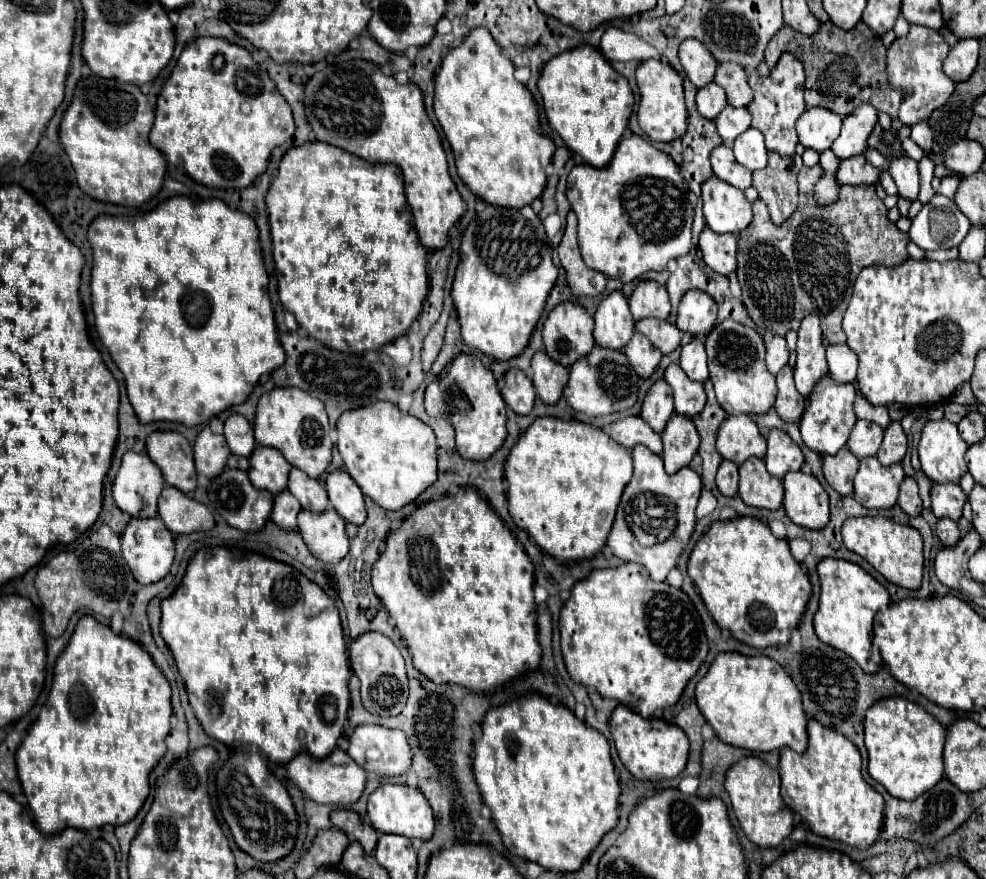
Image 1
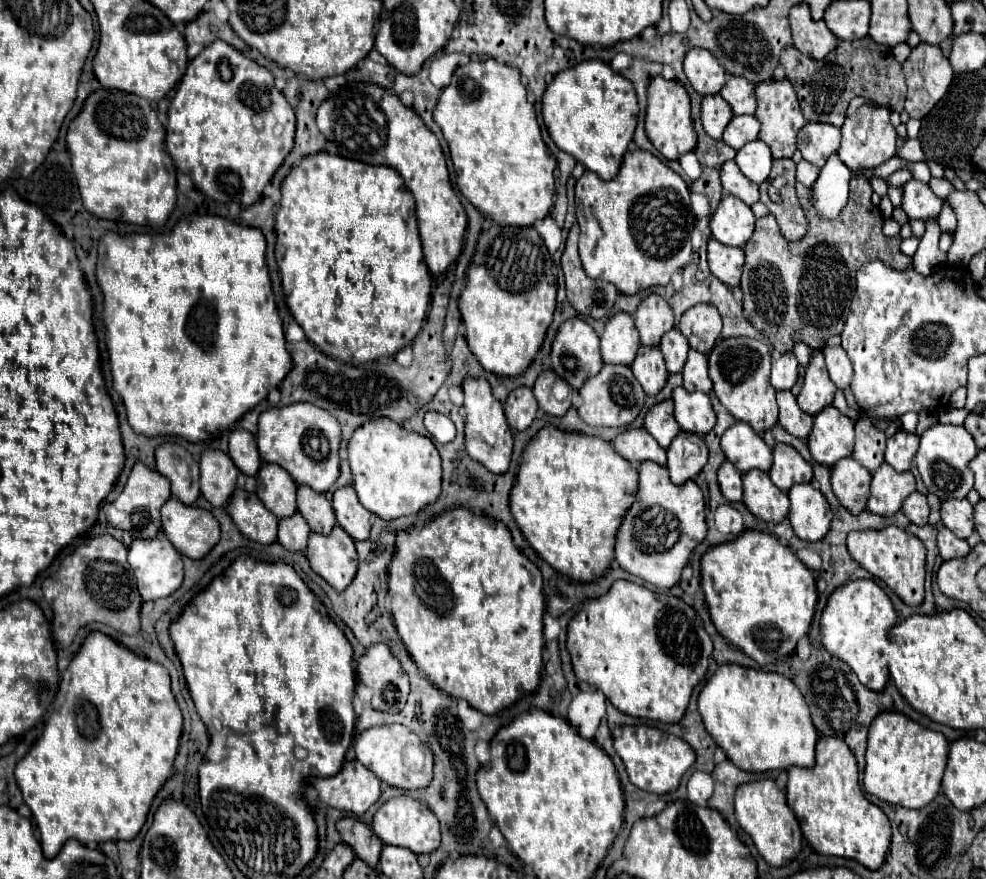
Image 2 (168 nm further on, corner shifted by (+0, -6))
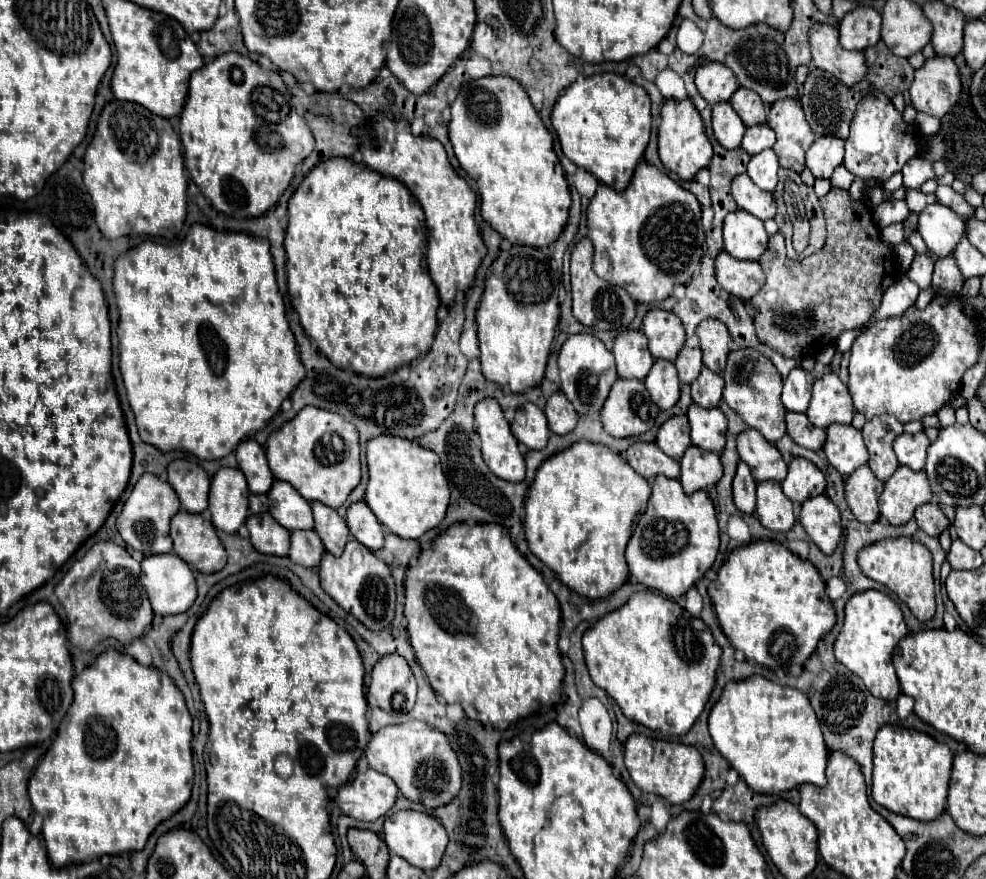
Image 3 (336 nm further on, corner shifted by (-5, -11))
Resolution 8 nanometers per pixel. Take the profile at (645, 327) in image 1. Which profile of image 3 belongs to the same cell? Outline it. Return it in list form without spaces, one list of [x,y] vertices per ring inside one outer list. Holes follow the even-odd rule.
[[[682,346],[682,350],[678,352],[674,366],[678,370],[678,378],[680,382],[692,384],[692,380],[698,376],[700,368],[702,368],[702,352],[700,348],[690,348],[690,346]]]

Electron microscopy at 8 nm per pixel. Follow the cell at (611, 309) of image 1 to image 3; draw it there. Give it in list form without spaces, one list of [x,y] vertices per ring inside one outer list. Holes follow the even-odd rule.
[[[626,330],[614,338],[612,354],[616,358],[616,370],[620,378],[644,380],[650,372],[654,358],[648,350],[648,340],[640,330]]]

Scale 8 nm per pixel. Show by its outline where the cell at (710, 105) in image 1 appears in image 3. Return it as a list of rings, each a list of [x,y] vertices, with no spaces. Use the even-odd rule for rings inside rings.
[[[720,102],[712,108],[712,130],[724,148],[738,148],[744,136],[744,122],[734,112],[730,102]]]

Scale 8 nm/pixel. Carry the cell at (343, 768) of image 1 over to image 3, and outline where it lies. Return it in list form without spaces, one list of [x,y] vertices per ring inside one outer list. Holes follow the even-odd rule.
[[[366,768],[338,790],[336,804],[344,814],[356,820],[376,820],[392,808],[396,794],[398,788],[388,776]]]

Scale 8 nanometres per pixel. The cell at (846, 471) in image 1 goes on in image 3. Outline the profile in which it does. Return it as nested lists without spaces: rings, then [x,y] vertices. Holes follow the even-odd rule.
[[[868,466],[856,468],[846,484],[844,484],[844,492],[846,492],[846,502],[852,510],[852,514],[856,516],[858,522],[862,524],[872,524],[874,520],[878,520],[880,512],[878,512],[878,496],[882,494],[884,482],[878,480]]]

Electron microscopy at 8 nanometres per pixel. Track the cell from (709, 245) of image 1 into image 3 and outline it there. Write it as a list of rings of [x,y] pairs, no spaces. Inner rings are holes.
[[[722,250],[716,256],[716,280],[732,296],[750,300],[760,292],[762,284],[766,282],[766,276],[758,262],[738,260],[726,250]]]

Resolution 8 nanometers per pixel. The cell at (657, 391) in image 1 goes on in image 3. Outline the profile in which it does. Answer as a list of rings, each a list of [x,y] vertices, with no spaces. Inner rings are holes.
[[[684,414],[668,418],[660,428],[656,436],[656,444],[664,454],[668,454],[674,460],[682,458],[682,452],[692,444],[690,442],[690,426]]]

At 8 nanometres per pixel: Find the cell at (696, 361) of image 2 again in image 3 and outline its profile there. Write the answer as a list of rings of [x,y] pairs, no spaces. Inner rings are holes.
[[[704,366],[700,376],[692,382],[692,400],[704,408],[714,408],[722,400],[722,388],[722,376]]]

